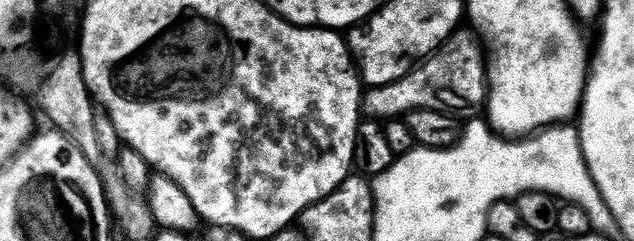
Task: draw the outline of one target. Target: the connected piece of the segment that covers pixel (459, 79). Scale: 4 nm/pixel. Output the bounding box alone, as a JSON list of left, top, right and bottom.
[361,31,486,122]

